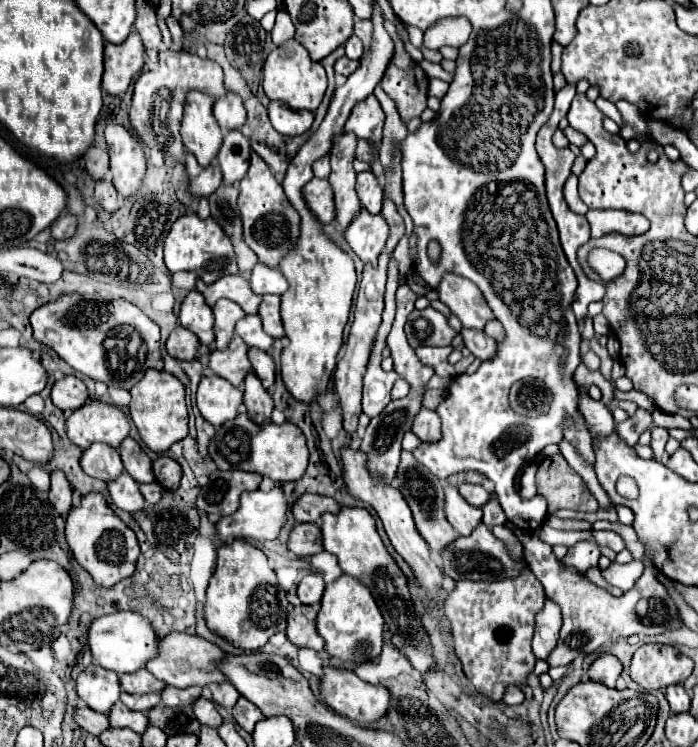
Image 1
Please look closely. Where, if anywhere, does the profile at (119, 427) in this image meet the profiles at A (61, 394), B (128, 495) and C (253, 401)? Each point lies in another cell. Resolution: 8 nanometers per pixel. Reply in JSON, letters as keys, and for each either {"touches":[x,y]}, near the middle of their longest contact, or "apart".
{"A":{"touches":[79,407]},"B":"apart","C":"apart"}

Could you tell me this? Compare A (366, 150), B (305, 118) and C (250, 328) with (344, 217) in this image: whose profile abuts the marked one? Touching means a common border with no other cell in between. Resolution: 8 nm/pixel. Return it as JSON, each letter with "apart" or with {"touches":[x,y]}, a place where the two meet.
{"A":{"touches":[356,148]},"B":"apart","C":"apart"}

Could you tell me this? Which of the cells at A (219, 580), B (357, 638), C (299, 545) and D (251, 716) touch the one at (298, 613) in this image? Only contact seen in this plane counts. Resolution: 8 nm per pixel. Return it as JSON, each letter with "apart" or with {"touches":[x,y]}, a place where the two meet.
{"A":{"touches":[286,619]},"B":{"touches":[317,629]},"C":"apart","D":"apart"}

